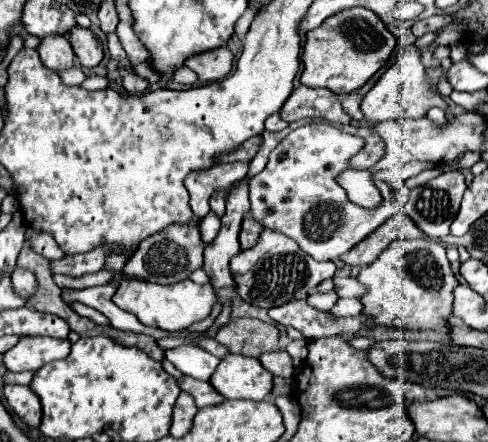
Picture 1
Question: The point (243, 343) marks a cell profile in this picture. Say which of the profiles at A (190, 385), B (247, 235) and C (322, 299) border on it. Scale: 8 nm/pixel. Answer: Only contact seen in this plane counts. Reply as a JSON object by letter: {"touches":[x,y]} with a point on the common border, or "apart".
{"A":"apart","B":"apart","C":"apart"}

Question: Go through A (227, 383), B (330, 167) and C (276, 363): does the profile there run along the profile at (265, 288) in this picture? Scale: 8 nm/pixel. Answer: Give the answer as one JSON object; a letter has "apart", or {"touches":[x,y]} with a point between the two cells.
{"A":"apart","B":{"touches":[297,244]},"C":"apart"}

